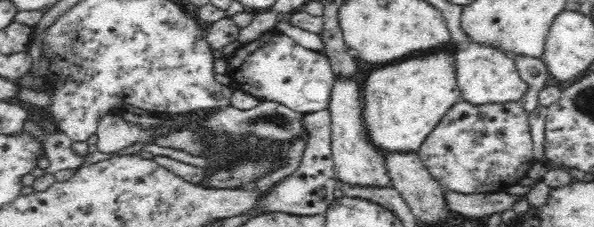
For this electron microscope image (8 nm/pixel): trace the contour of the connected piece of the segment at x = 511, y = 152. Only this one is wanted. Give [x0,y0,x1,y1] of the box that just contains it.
[416,100,534,192]

